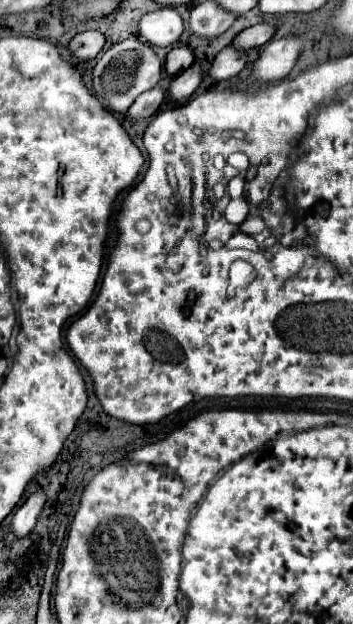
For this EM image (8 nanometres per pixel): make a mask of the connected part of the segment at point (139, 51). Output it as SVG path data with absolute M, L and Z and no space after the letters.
M128 38L124 42L114 44L110 50L106 50L102 54L102 58L98 60L98 64L92 70L94 74L94 94L98 96L98 100L102 104L106 104L112 112L120 112L124 114L132 102L146 90L154 88L160 78L162 78L162 62L158 60L154 48L146 42L142 42L140 38Z

